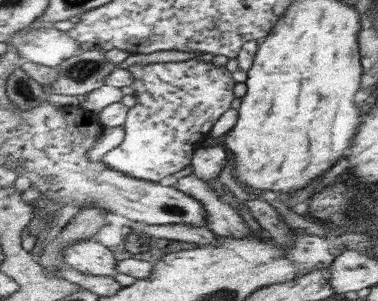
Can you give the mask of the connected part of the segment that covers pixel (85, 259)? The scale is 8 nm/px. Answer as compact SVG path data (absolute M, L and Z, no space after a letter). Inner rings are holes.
M80 240L78 244L62 251L66 263L88 276L113 277L119 273L116 269L119 260L114 258L114 249L104 246L98 240Z

